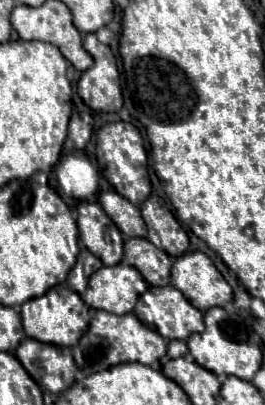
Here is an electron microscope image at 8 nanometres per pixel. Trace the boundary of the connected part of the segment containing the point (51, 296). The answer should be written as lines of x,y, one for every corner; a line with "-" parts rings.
57,285
49,289
43,297
29,299
21,305
21,321
27,337
37,339
41,343
53,343
59,347
73,347
81,339
81,335
87,331
89,325
89,307
83,303
83,299
71,291
65,285

